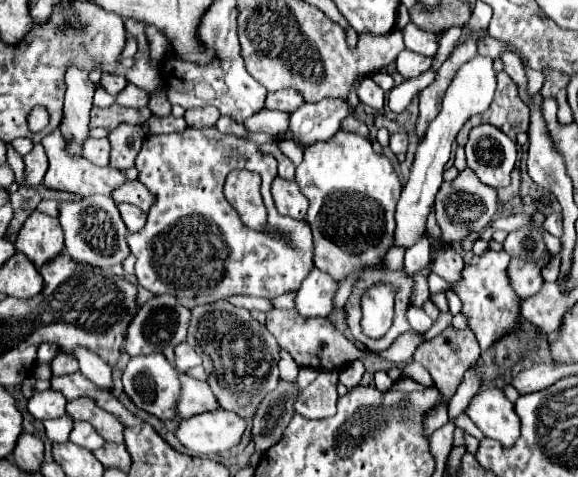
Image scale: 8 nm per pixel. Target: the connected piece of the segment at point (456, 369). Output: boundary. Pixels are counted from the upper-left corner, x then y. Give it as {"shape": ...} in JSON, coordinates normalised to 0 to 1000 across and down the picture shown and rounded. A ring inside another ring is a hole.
{"shape":[[[773,686],[773,690],[770,690],[763,702],[756,702],[753,711],[735,715],[735,719],[721,732],[721,740],[715,744],[715,757],[728,761],[728,765],[746,782],[746,790],[753,795],[756,816],[760,816],[770,849],[777,849],[777,841],[780,841],[780,832],[787,828],[787,820],[791,820],[791,811],[794,811],[804,778],[808,778],[815,765],[825,761],[829,744],[832,744],[832,732],[829,732],[825,711],[818,706],[818,698],[811,698],[811,694],[787,694],[784,686]]]}

